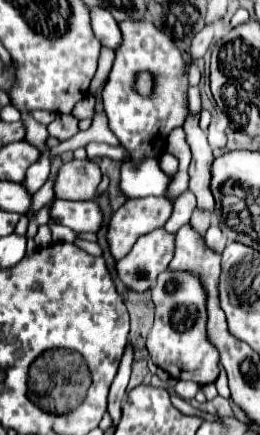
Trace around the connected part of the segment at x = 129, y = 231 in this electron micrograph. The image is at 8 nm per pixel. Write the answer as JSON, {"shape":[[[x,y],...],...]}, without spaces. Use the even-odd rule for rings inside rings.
{"shape":[[[166,197],[128,199],[108,223],[108,247],[110,255],[120,261],[128,255],[136,237],[162,227],[172,215],[172,203]]]}

